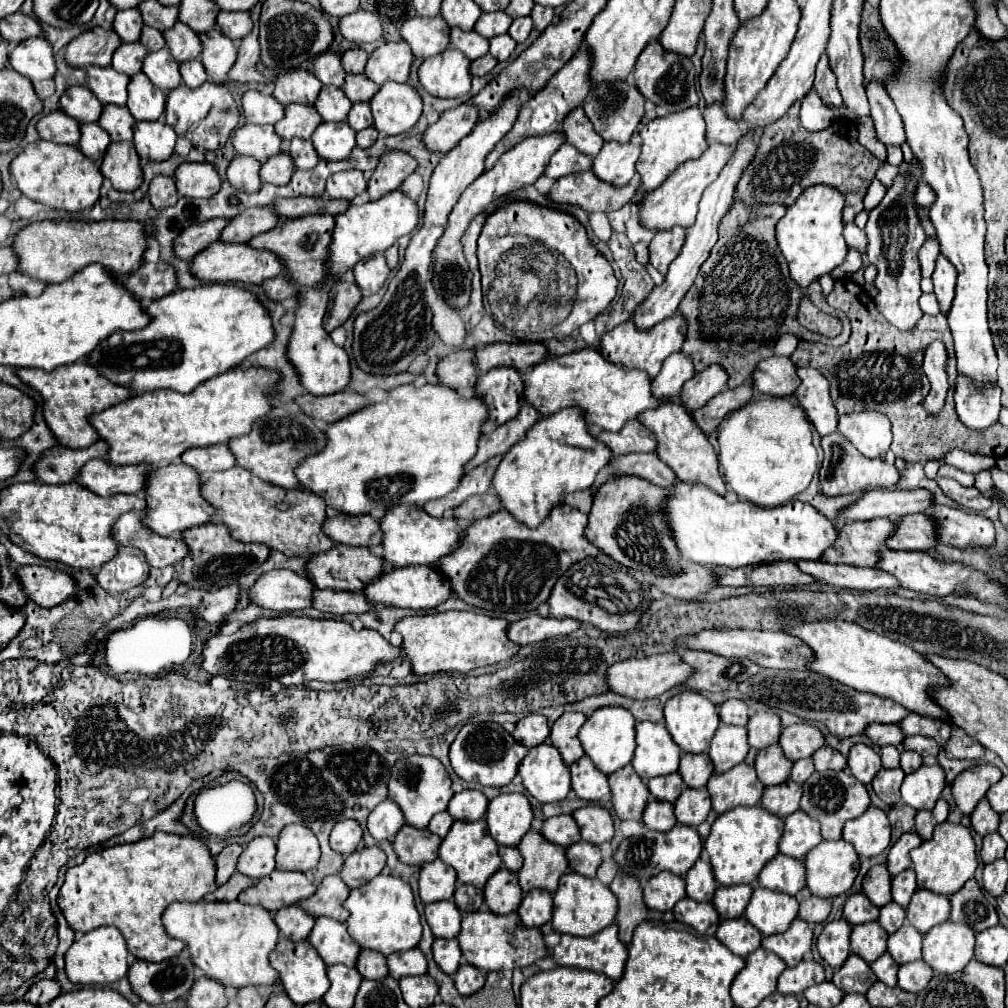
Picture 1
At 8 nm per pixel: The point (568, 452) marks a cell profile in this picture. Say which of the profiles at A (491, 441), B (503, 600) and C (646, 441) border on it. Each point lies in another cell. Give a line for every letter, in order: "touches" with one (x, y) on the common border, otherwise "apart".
A: touches (521, 438)
B: touches (525, 524)
C: touches (603, 443)

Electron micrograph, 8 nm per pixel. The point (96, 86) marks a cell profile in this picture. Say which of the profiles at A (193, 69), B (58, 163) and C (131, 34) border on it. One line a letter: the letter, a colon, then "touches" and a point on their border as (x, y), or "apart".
A: apart
B: apart
C: apart

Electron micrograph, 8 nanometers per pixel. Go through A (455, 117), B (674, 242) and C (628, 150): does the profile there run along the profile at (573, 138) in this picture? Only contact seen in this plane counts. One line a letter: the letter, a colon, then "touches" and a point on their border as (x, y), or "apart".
A: apart
B: apart
C: touches (598, 151)

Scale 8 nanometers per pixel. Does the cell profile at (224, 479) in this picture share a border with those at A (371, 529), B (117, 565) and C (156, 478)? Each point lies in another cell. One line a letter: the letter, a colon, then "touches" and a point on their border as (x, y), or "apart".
A: touches (324, 533)
B: apart
C: touches (204, 499)

